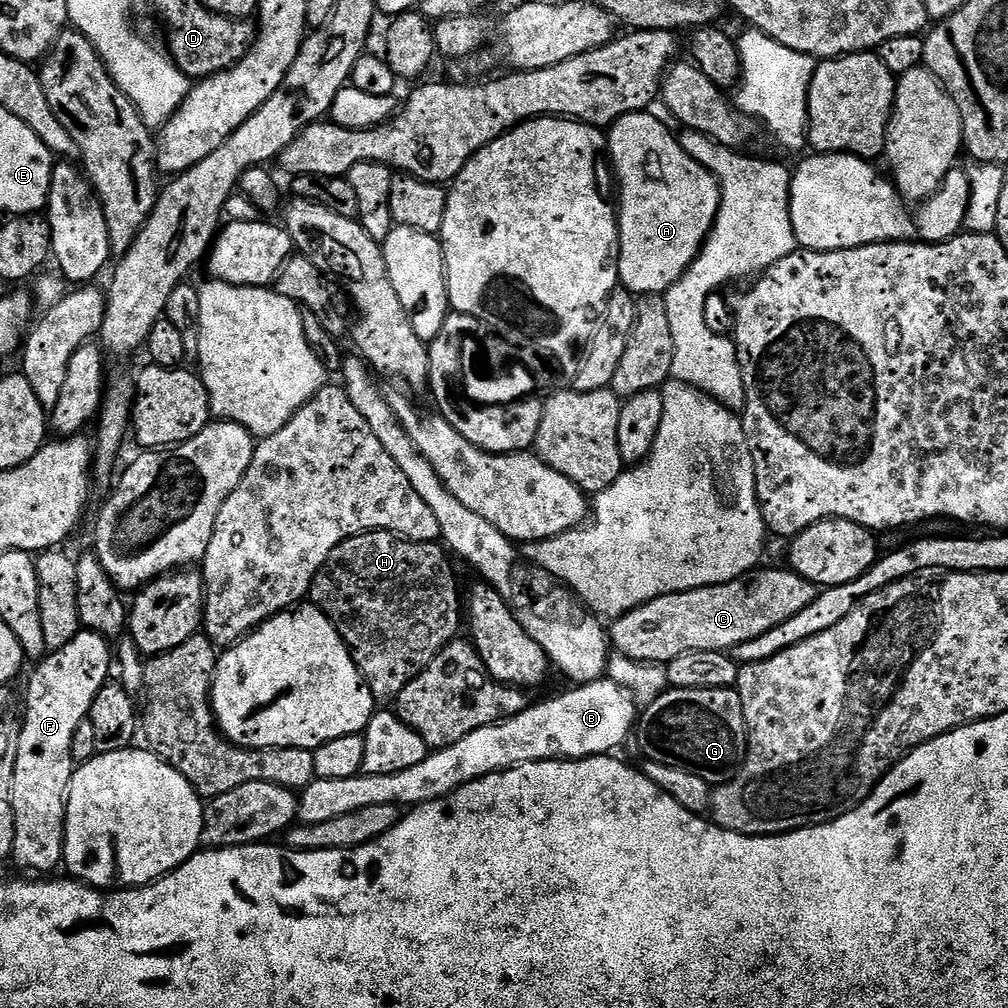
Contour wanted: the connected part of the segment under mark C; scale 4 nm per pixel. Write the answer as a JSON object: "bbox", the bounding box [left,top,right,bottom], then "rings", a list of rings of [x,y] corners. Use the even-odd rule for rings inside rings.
{"bbox":[611,568,818,666],"rings":[[[763,568],[753,570],[748,575],[740,576],[725,584],[715,584],[705,588],[659,596],[626,614],[622,614],[618,619],[611,621],[611,647],[616,652],[626,654],[626,658],[666,666],[671,660],[682,654],[728,652],[742,646],[742,642],[750,642],[750,638],[758,638],[758,634],[766,634],[766,630],[774,630],[774,626],[782,626],[782,622],[794,618],[794,614],[806,610],[806,606],[810,606],[810,602],[814,602],[814,598],[818,595],[817,585],[791,570],[779,572],[776,568]]]}

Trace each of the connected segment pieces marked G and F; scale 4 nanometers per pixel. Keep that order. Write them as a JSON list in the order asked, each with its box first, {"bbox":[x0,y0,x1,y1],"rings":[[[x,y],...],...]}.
[{"bbox":[634,687,748,786],"rings":[[[669,687],[639,713],[634,740],[640,743],[644,760],[698,774],[698,778],[713,786],[725,784],[736,777],[748,752],[748,727],[742,714],[740,695],[735,688]]]},{"bbox":[11,630,114,874],"rings":[[[81,630],[66,646],[56,652],[48,652],[44,659],[35,665],[32,677],[28,680],[28,697],[24,700],[24,725],[20,737],[14,740],[16,746],[16,765],[14,766],[14,846],[11,859],[28,874],[52,874],[64,863],[64,827],[68,809],[68,783],[72,781],[74,765],[70,745],[74,742],[74,730],[78,722],[88,718],[88,711],[98,698],[98,690],[109,683],[108,671],[114,668],[114,648],[109,637],[99,636]]]}]

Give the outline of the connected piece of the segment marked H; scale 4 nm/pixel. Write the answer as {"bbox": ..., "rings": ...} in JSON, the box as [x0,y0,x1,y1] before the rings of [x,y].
{"bbox":[311,532,462,706],"rings":[[[363,532],[357,536],[351,536],[349,540],[342,541],[330,554],[330,558],[326,558],[326,562],[318,570],[318,574],[312,583],[311,603],[315,604],[317,608],[322,609],[326,614],[326,618],[330,618],[330,622],[338,630],[338,634],[343,638],[344,644],[348,647],[350,654],[354,658],[362,678],[370,686],[370,694],[376,700],[377,705],[388,706],[396,701],[398,694],[402,694],[404,687],[423,668],[430,666],[432,659],[444,647],[457,639],[459,632],[456,631],[459,630],[460,624],[462,628],[462,588],[460,592],[459,586],[456,585],[456,572],[452,569],[451,562],[453,563],[443,543],[430,540],[405,540],[403,536],[397,536],[395,532]]]}

